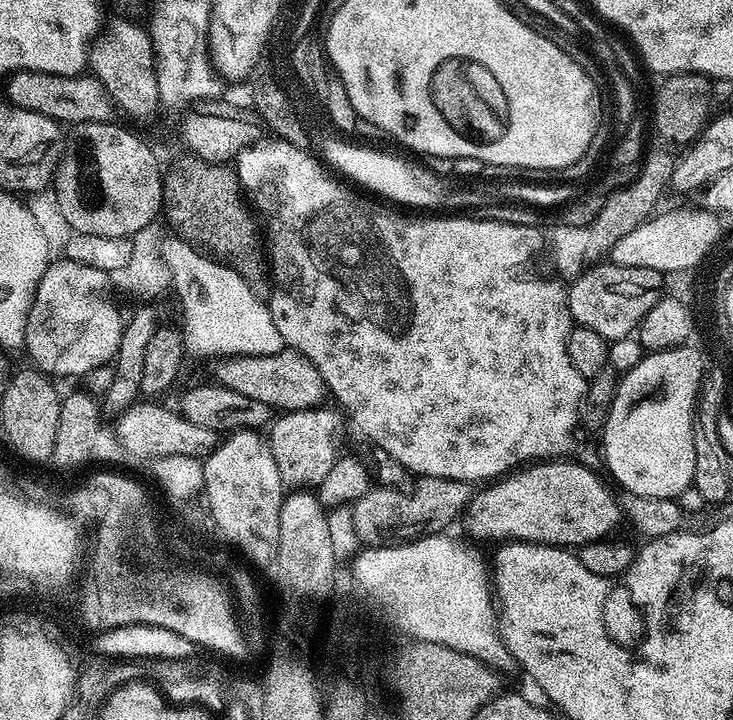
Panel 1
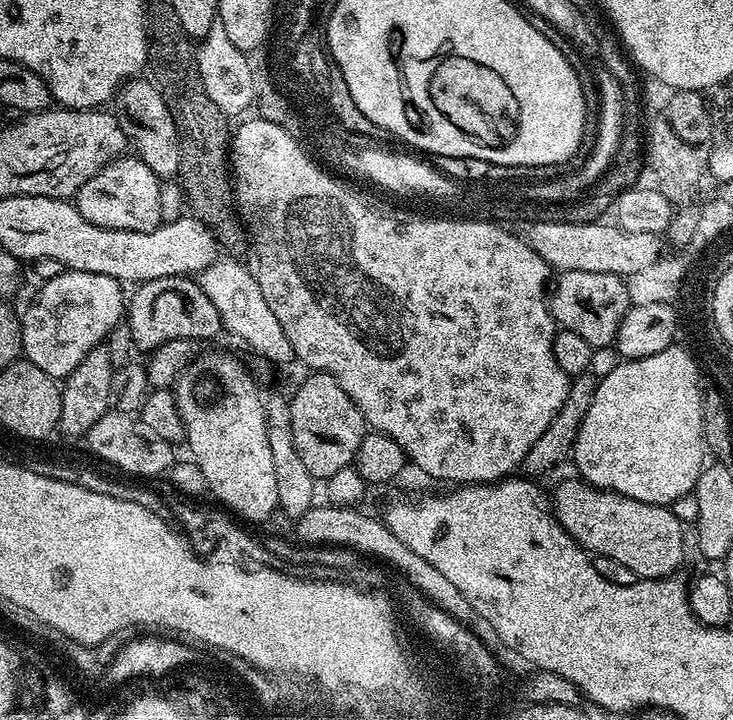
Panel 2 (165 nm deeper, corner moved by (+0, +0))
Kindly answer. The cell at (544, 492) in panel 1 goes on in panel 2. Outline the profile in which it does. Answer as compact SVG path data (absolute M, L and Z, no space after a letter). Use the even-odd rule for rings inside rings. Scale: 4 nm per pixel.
M579 478L573 480L564 480L556 488L556 493L551 493L550 504L554 509L556 521L560 523L566 530L566 534L570 534L570 538L574 538L576 543L589 554L597 556L605 556L606 558L614 558L618 562L622 562L629 570L634 570L636 577L642 580L662 580L665 576L670 576L679 573L680 563L684 560L684 532L686 532L685 525L681 524L680 519L672 513L671 507L662 504L647 504L646 502L638 502L634 498L626 498L617 492L608 492L605 488L596 488L592 484L587 484L586 481Z

